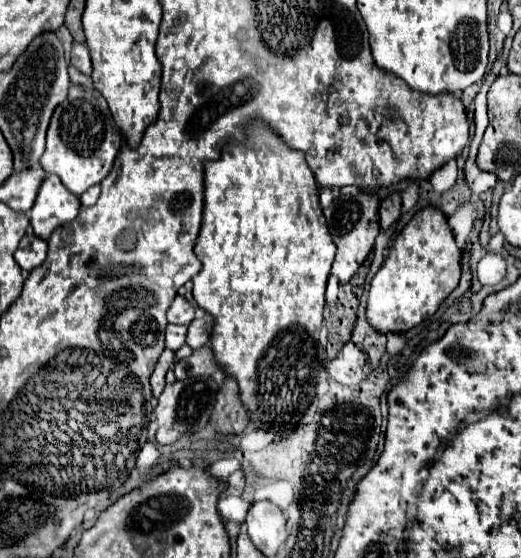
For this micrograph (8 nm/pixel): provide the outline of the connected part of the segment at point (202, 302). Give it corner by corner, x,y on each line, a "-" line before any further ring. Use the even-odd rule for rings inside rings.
262,123
250,127
250,141
228,143
222,147
218,161
204,165
204,185
204,217
194,247
202,269
194,277
194,301
214,317
210,335
214,359
226,377
238,381
242,405
250,419
248,425
252,429
272,431
280,437
296,431
314,399
316,385
302,385
302,369
316,369
316,377
320,377
324,369
320,329
324,289
336,247
318,203
318,187
312,171
306,167
302,151
290,151
290,147
286,147
270,127
262,127

